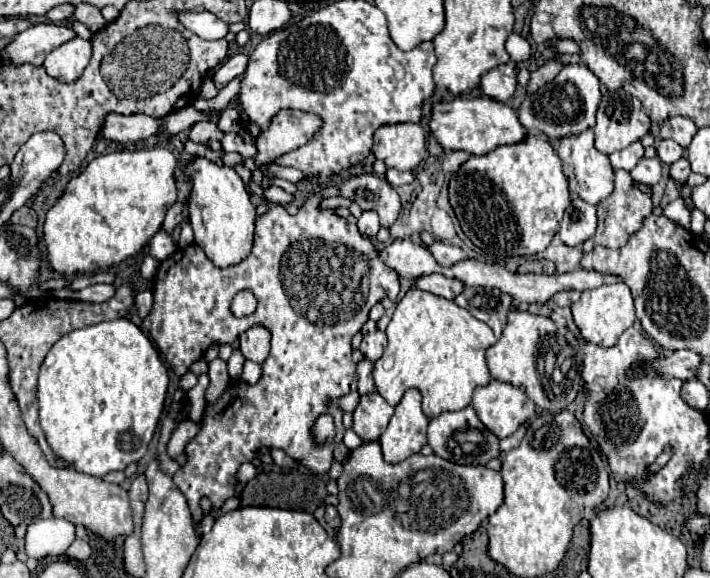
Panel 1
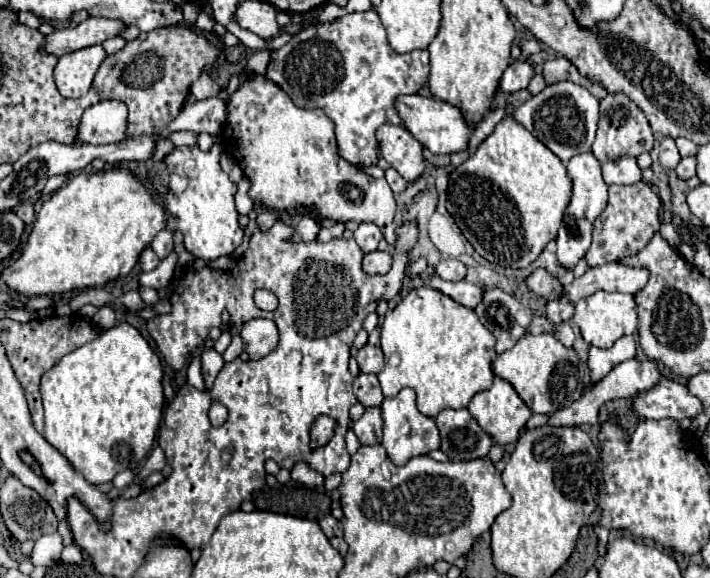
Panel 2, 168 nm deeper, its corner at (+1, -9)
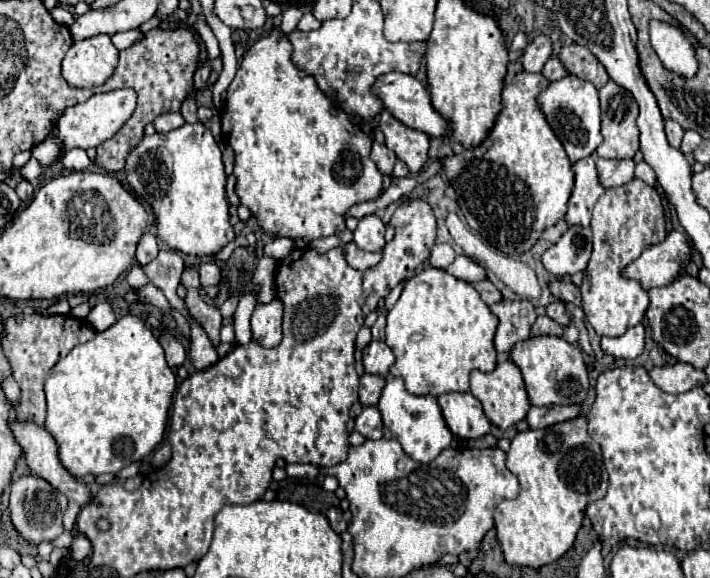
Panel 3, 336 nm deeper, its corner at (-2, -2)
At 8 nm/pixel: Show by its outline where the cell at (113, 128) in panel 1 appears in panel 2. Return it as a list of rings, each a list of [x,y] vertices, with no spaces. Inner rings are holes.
[[[110,99],[90,105],[78,125],[76,141],[90,145],[118,143],[126,139],[126,121],[128,109],[122,101]]]

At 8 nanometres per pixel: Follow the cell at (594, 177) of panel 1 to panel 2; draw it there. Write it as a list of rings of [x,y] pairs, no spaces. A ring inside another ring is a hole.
[[[582,153],[572,157],[566,163],[566,169],[574,183],[568,215],[594,221],[604,211],[608,199],[608,185],[602,179],[600,161],[592,153]]]

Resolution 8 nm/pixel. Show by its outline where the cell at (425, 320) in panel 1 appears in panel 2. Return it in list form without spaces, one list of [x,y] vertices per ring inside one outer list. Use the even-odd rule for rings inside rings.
[[[430,285],[410,289],[408,295],[398,303],[398,307],[386,313],[380,335],[386,367],[382,373],[378,373],[378,379],[384,397],[394,397],[400,389],[410,387],[416,391],[416,405],[420,413],[428,417],[436,417],[444,409],[464,409],[474,393],[486,391],[492,385],[492,361],[496,359],[494,335],[480,323],[474,309],[452,301],[448,295],[432,289]]]

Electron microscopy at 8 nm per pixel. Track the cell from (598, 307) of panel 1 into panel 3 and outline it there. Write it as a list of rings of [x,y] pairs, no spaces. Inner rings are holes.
[[[639,178],[615,188],[607,188],[593,210],[593,254],[581,284],[583,312],[599,336],[617,338],[627,328],[637,326],[649,308],[649,296],[635,280],[621,276],[623,266],[633,262],[647,246],[665,240],[665,212],[657,190]]]

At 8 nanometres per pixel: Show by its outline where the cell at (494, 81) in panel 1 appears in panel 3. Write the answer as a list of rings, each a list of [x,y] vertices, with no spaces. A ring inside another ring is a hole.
[[[539,34],[523,52],[521,56],[521,64],[525,72],[541,72],[543,64],[547,62],[547,58],[551,56],[551,40],[543,34]]]

